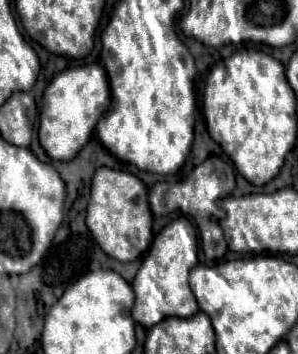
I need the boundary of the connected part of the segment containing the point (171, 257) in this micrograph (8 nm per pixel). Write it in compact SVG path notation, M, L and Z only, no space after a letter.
M187 217L169 223L153 241L137 277L133 281L135 305L131 317L143 327L153 327L165 317L191 317L199 311L195 295L189 287L189 271L197 265L197 231Z

